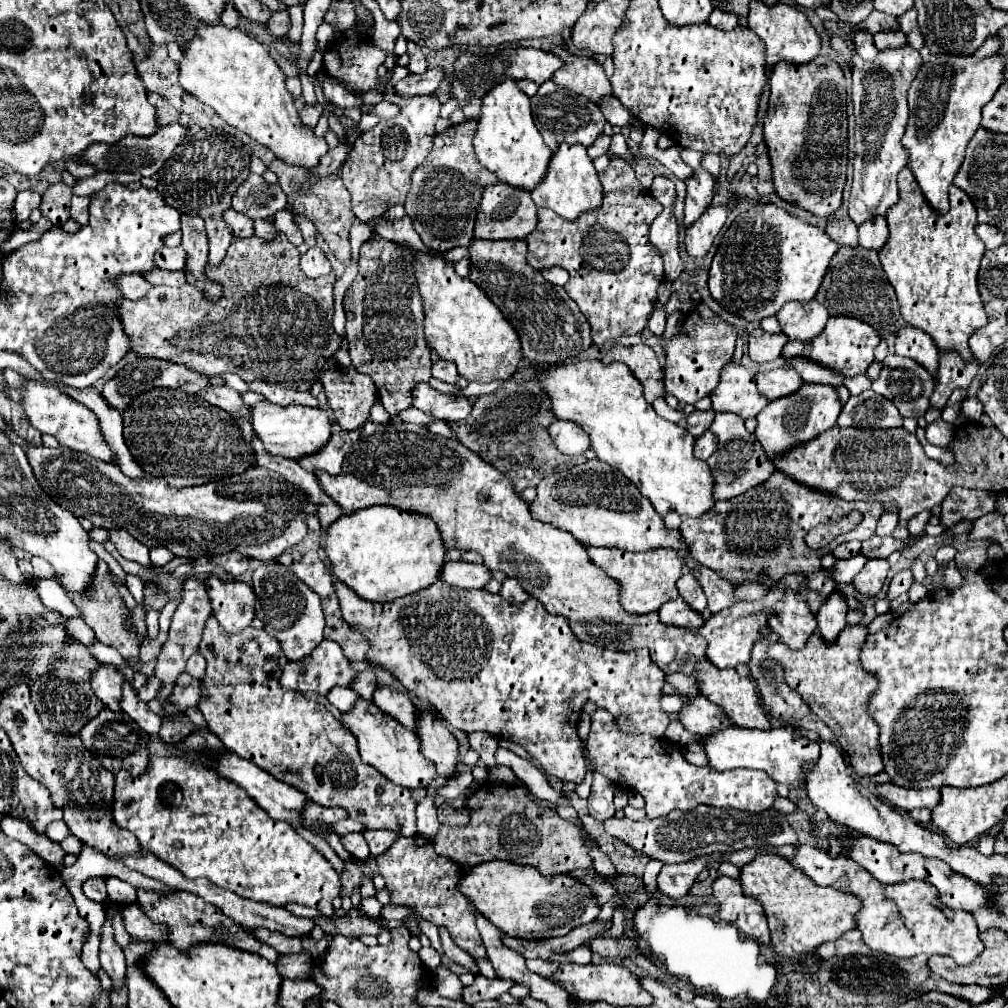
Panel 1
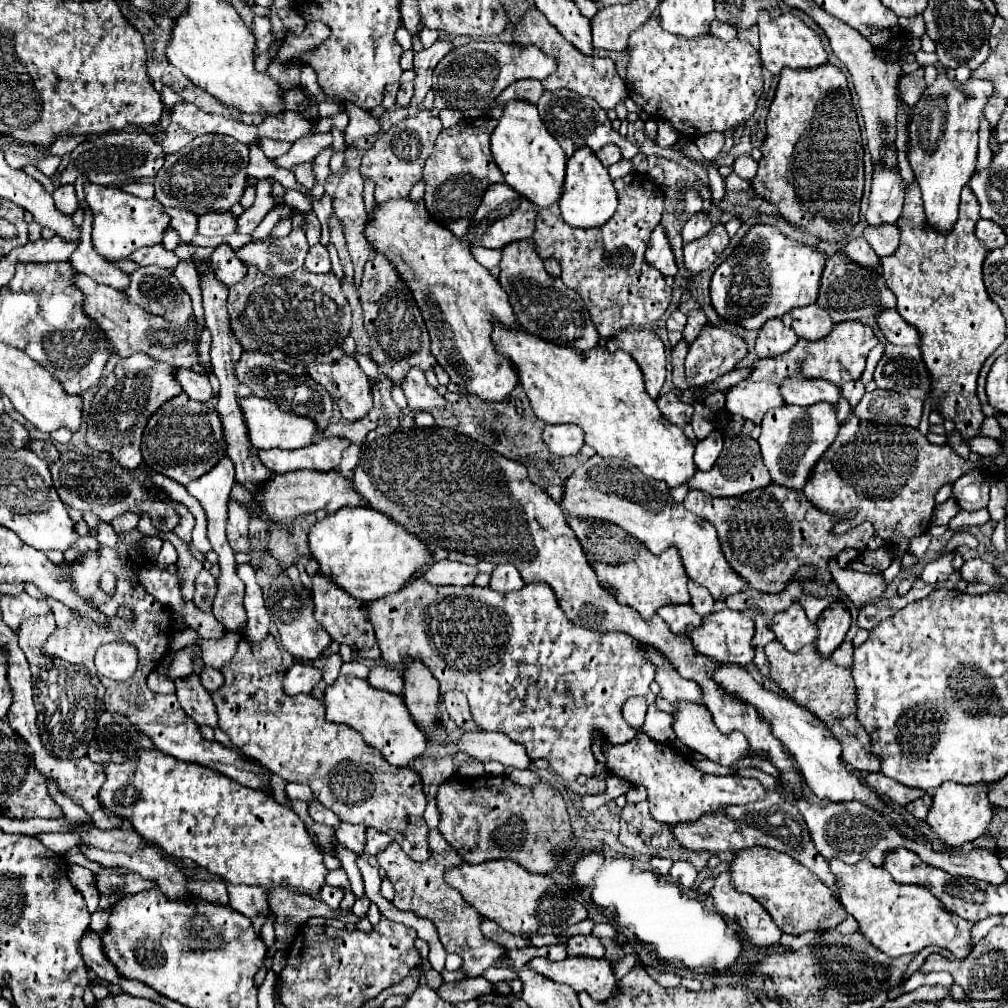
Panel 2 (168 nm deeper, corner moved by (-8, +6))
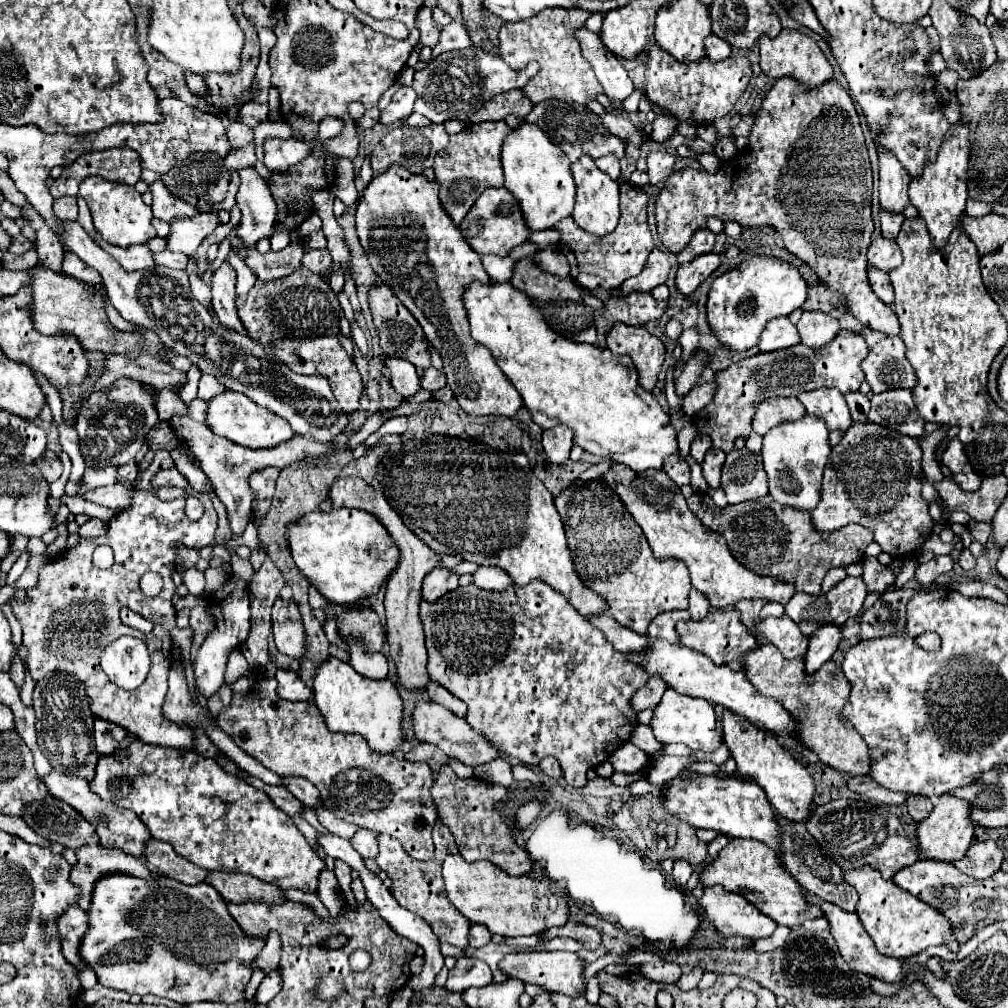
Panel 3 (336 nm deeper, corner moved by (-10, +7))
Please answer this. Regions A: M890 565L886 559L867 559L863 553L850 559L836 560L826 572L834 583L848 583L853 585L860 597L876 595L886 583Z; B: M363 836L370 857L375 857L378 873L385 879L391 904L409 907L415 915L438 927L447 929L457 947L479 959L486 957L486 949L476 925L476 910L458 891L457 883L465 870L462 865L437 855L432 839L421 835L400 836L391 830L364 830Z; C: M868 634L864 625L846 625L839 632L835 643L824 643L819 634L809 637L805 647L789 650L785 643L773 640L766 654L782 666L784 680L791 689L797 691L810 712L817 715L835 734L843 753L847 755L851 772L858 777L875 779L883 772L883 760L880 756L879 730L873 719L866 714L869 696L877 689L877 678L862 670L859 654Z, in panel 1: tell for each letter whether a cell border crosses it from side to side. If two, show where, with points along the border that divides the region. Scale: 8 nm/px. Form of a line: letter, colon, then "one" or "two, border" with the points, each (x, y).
A: two, border (867, 559), (858, 572), (850, 583)
B: two, border (400, 836), (387, 850), (375, 857)
C: one

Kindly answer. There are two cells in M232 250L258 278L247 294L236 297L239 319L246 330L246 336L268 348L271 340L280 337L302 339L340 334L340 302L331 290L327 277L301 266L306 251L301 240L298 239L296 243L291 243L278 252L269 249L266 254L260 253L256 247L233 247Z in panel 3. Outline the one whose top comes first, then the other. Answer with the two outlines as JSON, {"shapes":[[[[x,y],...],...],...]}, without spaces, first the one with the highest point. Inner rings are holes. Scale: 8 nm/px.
{"shapes":[[[[298,239],[296,243],[285,246],[283,250],[273,252],[269,249],[266,254],[260,253],[256,247],[233,247],[232,250],[257,275],[258,280],[272,282],[290,276],[299,268],[306,247]]],[[[299,265],[290,276],[272,282],[257,280],[254,285],[247,294],[236,297],[236,307],[246,336],[258,345],[268,348],[271,340],[280,337],[302,339],[340,334],[342,308],[329,279],[322,274]]]]}

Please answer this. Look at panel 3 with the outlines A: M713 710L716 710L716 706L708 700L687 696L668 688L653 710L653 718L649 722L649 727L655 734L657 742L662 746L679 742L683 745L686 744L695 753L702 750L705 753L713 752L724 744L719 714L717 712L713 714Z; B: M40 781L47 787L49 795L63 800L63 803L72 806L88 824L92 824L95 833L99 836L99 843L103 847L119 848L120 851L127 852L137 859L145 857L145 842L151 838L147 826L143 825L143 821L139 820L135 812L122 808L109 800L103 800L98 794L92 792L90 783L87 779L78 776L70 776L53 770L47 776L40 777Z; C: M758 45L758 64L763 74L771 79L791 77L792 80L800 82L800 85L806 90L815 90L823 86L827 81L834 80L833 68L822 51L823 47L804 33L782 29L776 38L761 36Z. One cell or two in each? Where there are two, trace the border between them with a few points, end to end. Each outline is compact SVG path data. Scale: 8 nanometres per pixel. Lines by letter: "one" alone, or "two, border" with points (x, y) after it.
A: one
B: one
C: one

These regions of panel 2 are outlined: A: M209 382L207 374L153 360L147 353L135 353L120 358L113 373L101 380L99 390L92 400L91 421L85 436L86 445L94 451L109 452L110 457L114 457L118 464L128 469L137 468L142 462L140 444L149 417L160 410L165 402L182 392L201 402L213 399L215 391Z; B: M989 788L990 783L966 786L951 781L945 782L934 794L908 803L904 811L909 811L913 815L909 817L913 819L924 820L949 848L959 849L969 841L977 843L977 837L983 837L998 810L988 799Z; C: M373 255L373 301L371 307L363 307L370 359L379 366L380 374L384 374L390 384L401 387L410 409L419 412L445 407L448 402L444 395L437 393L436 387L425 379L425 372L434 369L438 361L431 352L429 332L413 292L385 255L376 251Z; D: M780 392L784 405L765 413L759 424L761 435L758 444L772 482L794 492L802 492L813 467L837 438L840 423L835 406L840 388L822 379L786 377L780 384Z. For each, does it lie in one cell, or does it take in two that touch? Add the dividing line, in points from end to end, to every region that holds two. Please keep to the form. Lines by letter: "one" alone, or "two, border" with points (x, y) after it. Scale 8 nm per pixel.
A: two, border (178, 368), (173, 375), (182, 391)
B: two, border (932, 794), (932, 803), (924, 819)
C: two, border (424, 372), (418, 367), (412, 368), (405, 375), (400, 386)
D: two, border (784, 403), (788, 402), (806, 407), (818, 401), (825, 401), (834, 406)

